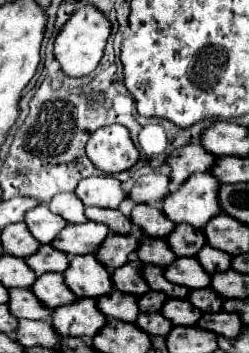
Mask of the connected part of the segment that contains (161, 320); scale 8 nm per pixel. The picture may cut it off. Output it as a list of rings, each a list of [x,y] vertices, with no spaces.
[[[141,313],[135,325],[143,329],[147,335],[155,335],[155,337],[167,337],[169,329],[173,327],[161,313]]]

